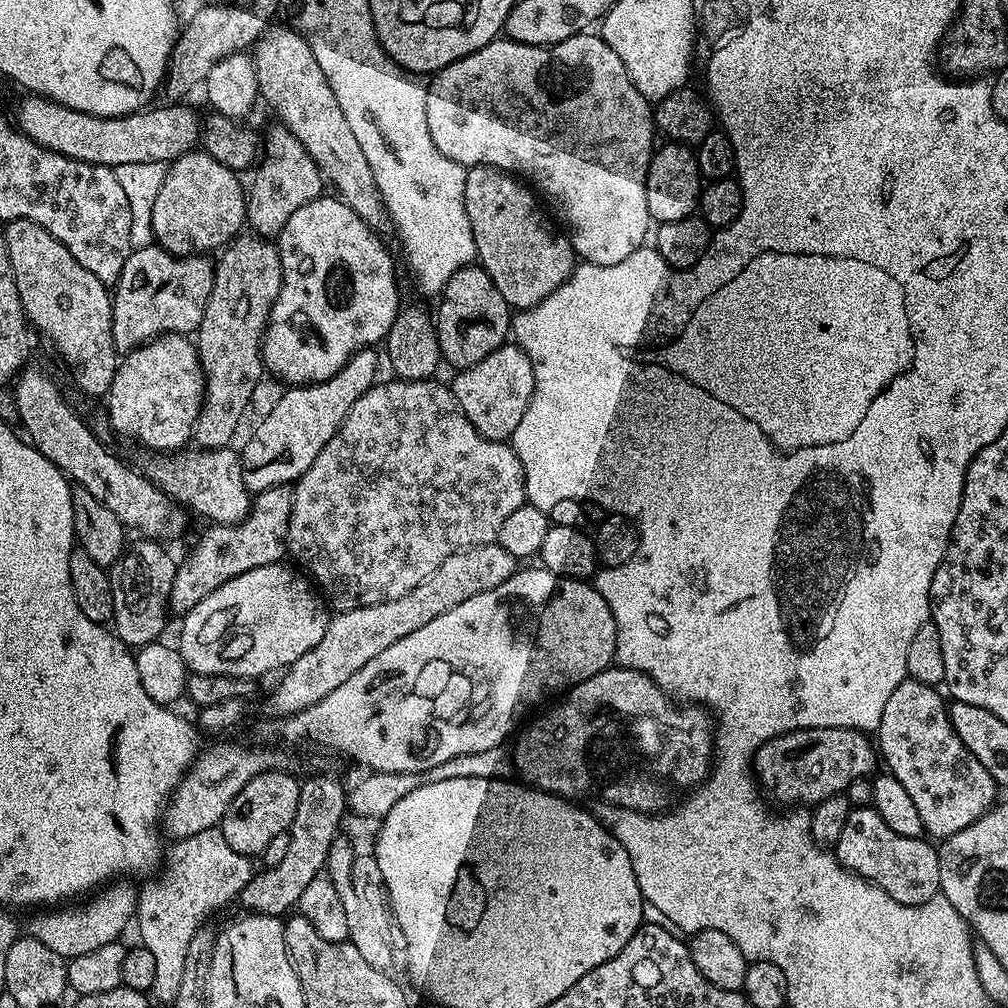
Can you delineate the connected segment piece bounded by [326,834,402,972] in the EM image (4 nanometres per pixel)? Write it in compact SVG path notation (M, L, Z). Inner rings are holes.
M337 836L336 841L330 846L326 875L334 882L334 890L338 890L338 899L341 900L346 913L347 943L352 944L354 950L359 950L362 958L370 962L370 966L388 972L402 960L400 928L392 914L392 905L388 903L388 891L382 878L382 870L378 870L375 855L356 856L346 836Z

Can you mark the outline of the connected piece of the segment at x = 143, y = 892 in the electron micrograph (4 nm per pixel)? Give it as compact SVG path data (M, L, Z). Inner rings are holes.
M219 827L190 834L190 838L177 840L171 846L169 852L167 849L163 853L158 875L148 882L153 884L139 889L134 917L135 927L140 927L139 943L154 954L151 999L161 1000L164 1006L171 1005L178 994L180 962L186 946L190 946L190 938L205 927L204 919L211 912L226 907L231 900L233 903L254 875L253 861L238 854L238 850L230 850L230 842L226 842Z

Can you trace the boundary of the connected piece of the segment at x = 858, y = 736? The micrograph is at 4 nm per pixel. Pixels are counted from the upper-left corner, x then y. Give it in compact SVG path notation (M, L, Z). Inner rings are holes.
M799 728L796 732L788 732L784 736L775 736L767 740L758 751L754 761L754 772L758 777L758 784L769 797L780 803L780 806L792 806L796 796L804 806L815 806L831 796L839 796L855 780L871 777L877 771L878 752L867 740L865 733L859 728Z

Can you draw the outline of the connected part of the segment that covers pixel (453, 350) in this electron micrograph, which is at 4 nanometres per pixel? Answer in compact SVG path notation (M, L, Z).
M473 262L454 273L443 292L439 293L438 300L440 305L434 308L434 323L445 365L453 364L456 370L474 366L482 362L486 354L494 354L494 350L509 339L513 313L506 298L498 294L498 286L494 286L490 274L486 274L479 263Z

